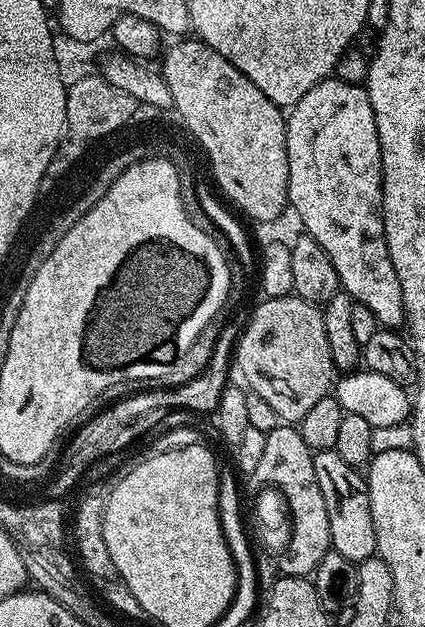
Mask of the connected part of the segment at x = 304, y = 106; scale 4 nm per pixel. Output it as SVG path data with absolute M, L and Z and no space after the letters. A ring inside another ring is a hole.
M329 76L314 84L302 100L298 100L286 114L286 156L288 157L288 206L300 217L303 233L315 240L326 252L340 281L340 290L352 297L353 303L370 308L377 323L384 328L404 326L402 288L398 288L398 274L390 264L390 252L384 235L382 208L382 160L378 144L378 130L374 124L374 108L370 108L364 86L346 84Z

